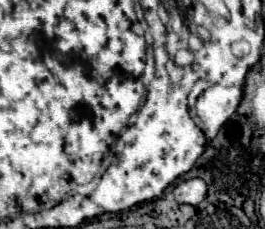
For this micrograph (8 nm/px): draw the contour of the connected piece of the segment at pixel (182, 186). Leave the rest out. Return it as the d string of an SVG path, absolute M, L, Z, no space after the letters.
M190 178L182 180L180 184L174 186L174 198L180 204L200 204L206 198L206 182L200 178Z

